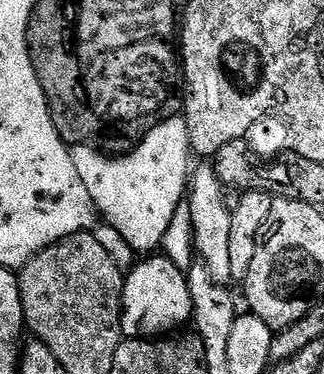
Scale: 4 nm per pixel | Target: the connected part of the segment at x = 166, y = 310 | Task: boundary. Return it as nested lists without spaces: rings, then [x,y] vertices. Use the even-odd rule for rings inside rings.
[[[147,256],[136,261],[123,284],[123,337],[158,339],[170,335],[178,326],[192,321],[193,300],[187,274],[173,264],[173,260]]]

